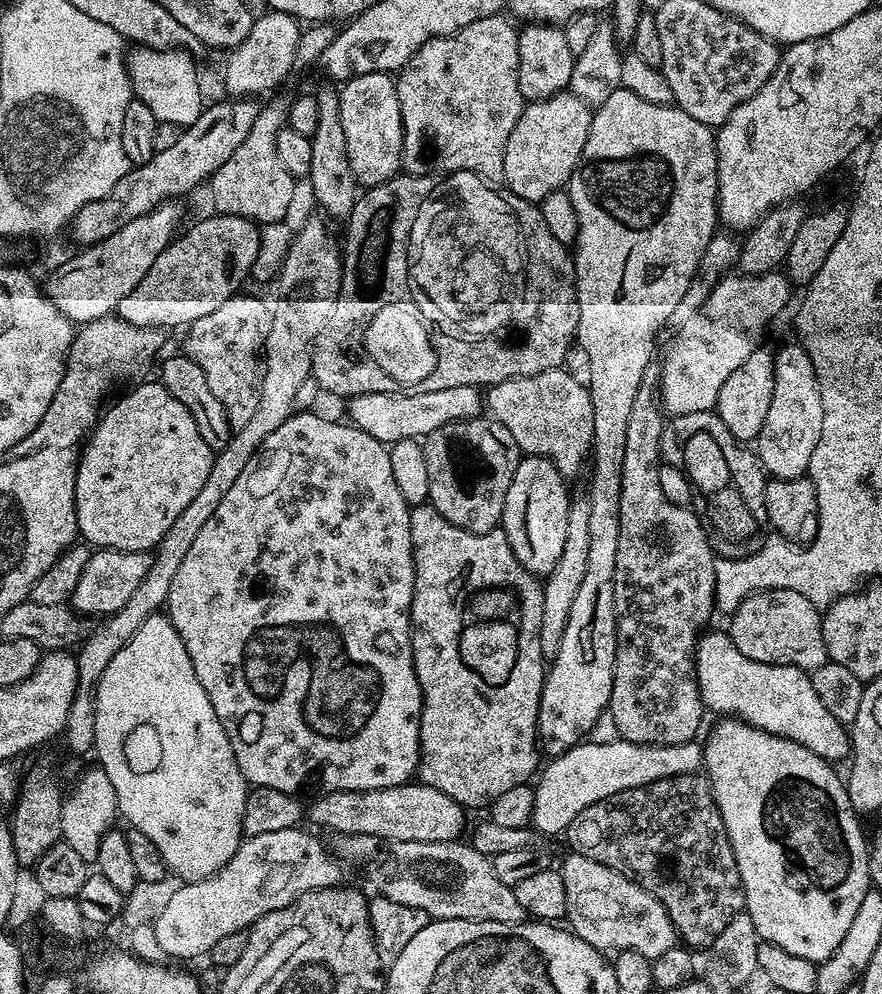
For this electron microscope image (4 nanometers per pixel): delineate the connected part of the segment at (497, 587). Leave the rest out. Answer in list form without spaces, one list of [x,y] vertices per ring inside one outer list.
[[[431,503],[418,504],[410,511],[410,538],[412,539],[412,557],[416,571],[410,609],[412,665],[416,671],[418,686],[422,690],[418,780],[419,783],[430,786],[434,790],[442,790],[442,794],[454,798],[454,802],[458,802],[466,810],[487,809],[498,797],[506,794],[506,790],[514,790],[514,786],[529,783],[537,775],[542,764],[542,759],[540,760],[542,752],[538,747],[538,714],[546,675],[546,657],[540,641],[544,586],[536,575],[530,570],[526,570],[526,566],[522,566],[522,562],[518,562],[518,558],[514,558],[514,550],[506,538],[503,527],[497,526],[490,529],[489,532],[467,532],[446,522],[446,518],[442,518],[442,514],[438,514],[438,510],[434,510]]]

